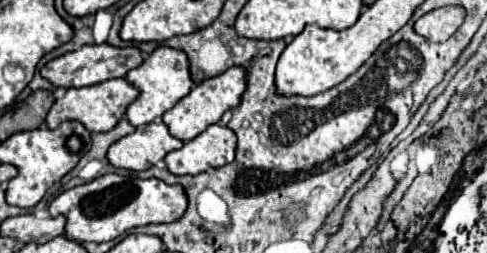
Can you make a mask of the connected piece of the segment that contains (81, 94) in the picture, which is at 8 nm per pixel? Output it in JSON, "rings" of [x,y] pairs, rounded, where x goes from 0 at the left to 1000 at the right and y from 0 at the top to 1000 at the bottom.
{"rings":[[[257,304],[244,312],[220,312],[211,328],[187,336],[187,344],[146,344],[138,352],[138,368],[117,391],[97,455],[97,502],[101,510],[117,510],[129,478],[166,478],[183,518],[224,518],[232,510],[244,470],[257,455],[261,423],[285,383],[285,352],[277,336],[269,336]]]}

